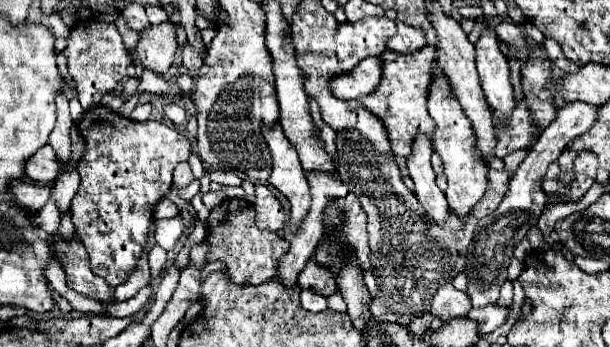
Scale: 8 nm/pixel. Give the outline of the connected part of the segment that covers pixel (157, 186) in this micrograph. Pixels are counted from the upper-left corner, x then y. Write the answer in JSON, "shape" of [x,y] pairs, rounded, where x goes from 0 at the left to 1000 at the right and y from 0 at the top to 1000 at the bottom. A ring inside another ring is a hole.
{"shape":[[[169,300],[152,305],[152,317],[143,317],[136,340],[126,352],[126,375],[139,409],[139,438],[126,467],[133,536],[116,582],[116,634],[123,646],[123,674],[133,686],[146,732],[146,767],[152,790],[166,795],[182,830],[189,830],[195,790],[198,801],[205,801],[225,772],[225,749],[231,744],[241,703],[251,599],[264,571],[277,559],[284,490],[293,467],[310,455],[313,409],[287,369],[270,363],[261,346],[221,352],[205,334],[195,334]]]}

